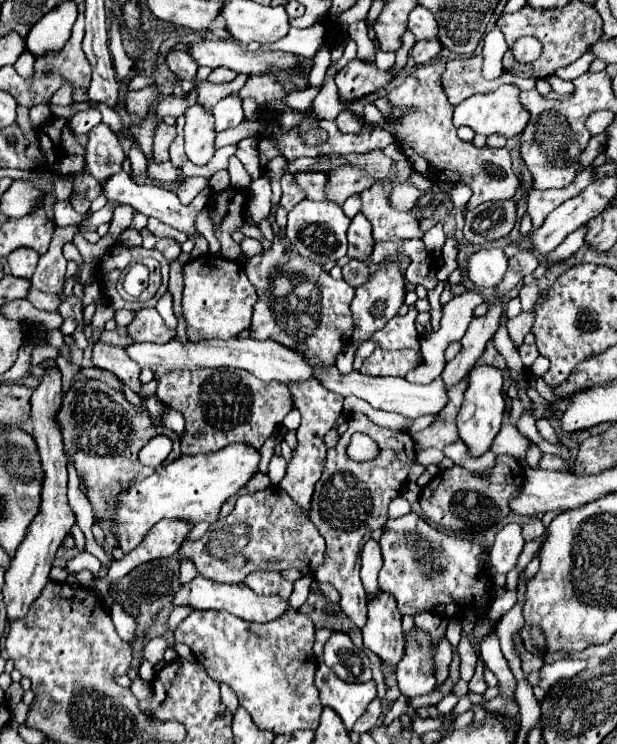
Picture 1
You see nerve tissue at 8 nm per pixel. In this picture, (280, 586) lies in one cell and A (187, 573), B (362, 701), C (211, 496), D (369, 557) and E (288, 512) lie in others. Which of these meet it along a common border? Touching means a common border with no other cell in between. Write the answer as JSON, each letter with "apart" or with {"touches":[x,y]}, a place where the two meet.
{"A":"apart","B":"apart","C":"apart","D":"apart","E":{"touches":[260,570]}}

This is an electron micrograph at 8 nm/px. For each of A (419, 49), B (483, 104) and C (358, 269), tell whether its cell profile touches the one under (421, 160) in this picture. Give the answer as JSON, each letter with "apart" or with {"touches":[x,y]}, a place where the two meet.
{"A":{"touches":[425,63]},"B":{"touches":[452,118]},"C":"apart"}

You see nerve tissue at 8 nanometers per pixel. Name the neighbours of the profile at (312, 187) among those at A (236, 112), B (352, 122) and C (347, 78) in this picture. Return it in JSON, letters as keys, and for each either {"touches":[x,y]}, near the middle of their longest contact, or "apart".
{"A":"apart","B":"apart","C":"apart"}

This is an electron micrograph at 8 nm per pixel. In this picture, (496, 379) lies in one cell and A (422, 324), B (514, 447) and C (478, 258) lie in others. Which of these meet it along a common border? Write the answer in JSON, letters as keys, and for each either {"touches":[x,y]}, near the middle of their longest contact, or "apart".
{"A":"apart","B":{"touches":[496,434]},"C":"apart"}

